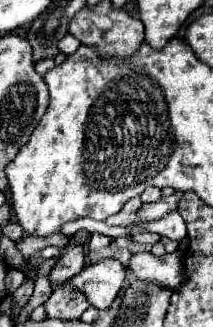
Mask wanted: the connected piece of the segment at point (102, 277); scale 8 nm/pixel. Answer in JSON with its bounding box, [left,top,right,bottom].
[72,259,126,309]

